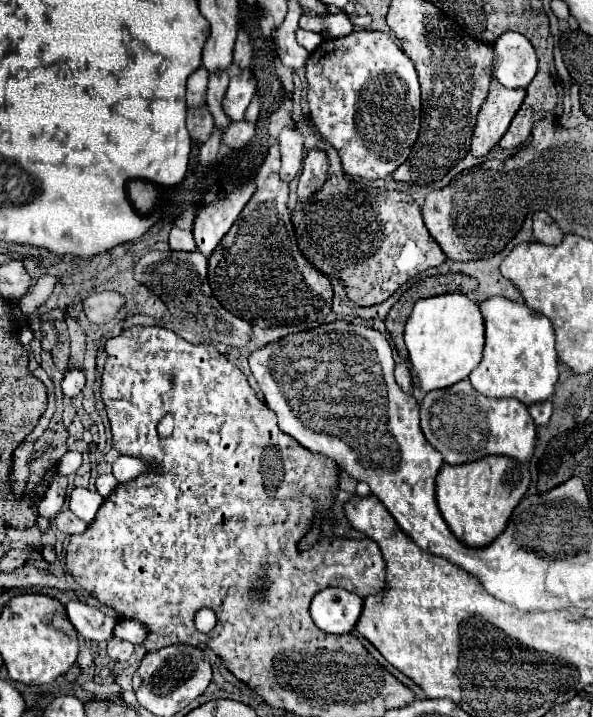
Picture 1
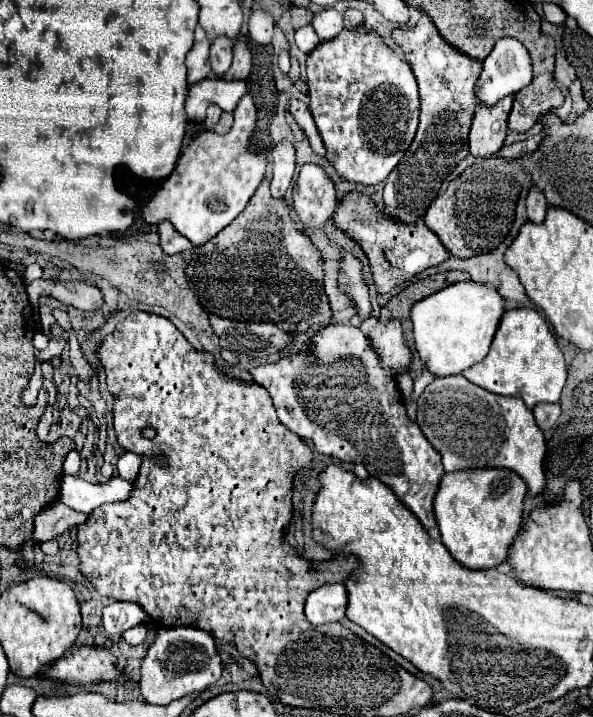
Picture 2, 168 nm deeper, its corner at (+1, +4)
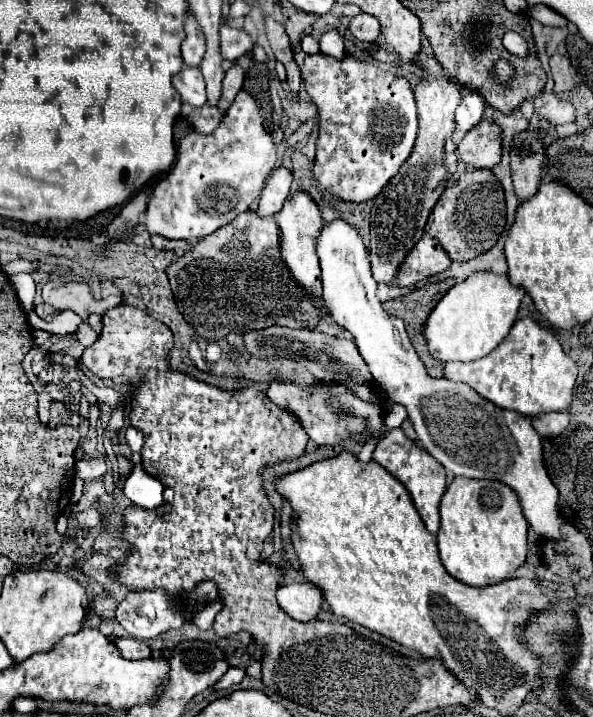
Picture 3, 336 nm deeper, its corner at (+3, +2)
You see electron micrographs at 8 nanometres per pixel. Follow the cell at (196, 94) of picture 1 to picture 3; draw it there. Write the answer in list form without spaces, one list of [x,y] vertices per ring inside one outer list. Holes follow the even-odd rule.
[[[191,13],[185,21],[185,33],[187,33],[187,37],[181,45],[183,61],[187,67],[201,67],[201,61],[205,55],[205,39],[203,39],[203,33],[199,31],[199,25],[191,17]]]

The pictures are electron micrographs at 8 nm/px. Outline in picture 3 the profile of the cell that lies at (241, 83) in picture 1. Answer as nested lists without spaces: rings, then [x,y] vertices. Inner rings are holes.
[[[183,67],[183,71],[173,77],[173,87],[179,91],[183,103],[189,103],[191,107],[203,107],[207,103],[205,81],[199,69]]]

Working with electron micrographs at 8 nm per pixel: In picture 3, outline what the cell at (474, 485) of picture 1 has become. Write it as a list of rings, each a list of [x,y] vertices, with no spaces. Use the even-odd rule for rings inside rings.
[[[455,477],[441,499],[439,505],[441,515],[441,529],[437,533],[439,553],[445,569],[459,581],[467,585],[495,585],[503,579],[507,579],[517,567],[525,563],[527,557],[527,519],[523,517],[519,497],[517,493],[499,481],[477,481],[477,479],[465,479]]]

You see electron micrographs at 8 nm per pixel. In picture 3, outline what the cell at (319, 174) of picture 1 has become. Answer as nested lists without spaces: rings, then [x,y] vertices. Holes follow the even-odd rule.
[[[297,189],[285,203],[283,209],[275,215],[275,221],[283,235],[283,259],[291,273],[295,275],[295,281],[303,285],[309,293],[315,297],[321,295],[321,283],[319,283],[319,257],[317,257],[317,237],[323,229],[323,217],[319,205],[313,201],[313,197],[305,189]]]

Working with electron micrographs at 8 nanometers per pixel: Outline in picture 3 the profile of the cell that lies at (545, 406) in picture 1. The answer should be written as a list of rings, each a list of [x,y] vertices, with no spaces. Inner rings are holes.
[[[553,411],[533,417],[533,427],[541,437],[557,437],[569,425],[567,411]]]

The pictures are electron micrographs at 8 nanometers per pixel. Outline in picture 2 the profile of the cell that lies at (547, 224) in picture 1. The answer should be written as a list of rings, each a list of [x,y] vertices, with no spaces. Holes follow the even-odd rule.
[[[539,187],[529,189],[527,195],[527,217],[529,221],[543,221],[545,219],[545,209],[547,209],[547,199]]]

